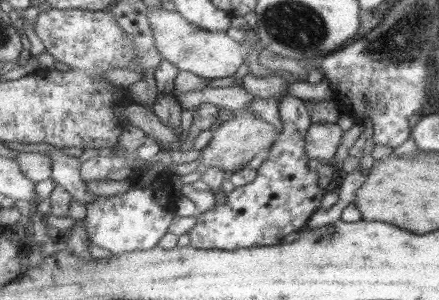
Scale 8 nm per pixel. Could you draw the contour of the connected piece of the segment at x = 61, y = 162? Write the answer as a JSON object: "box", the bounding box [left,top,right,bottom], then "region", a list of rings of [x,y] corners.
{"box":[45,149,97,206],"region":[[[60,149],[47,151],[45,154],[52,158],[51,179],[68,191],[74,201],[85,206],[96,201],[97,195],[88,192],[86,183],[80,175],[80,166],[82,166],[80,158],[70,156]]]}

